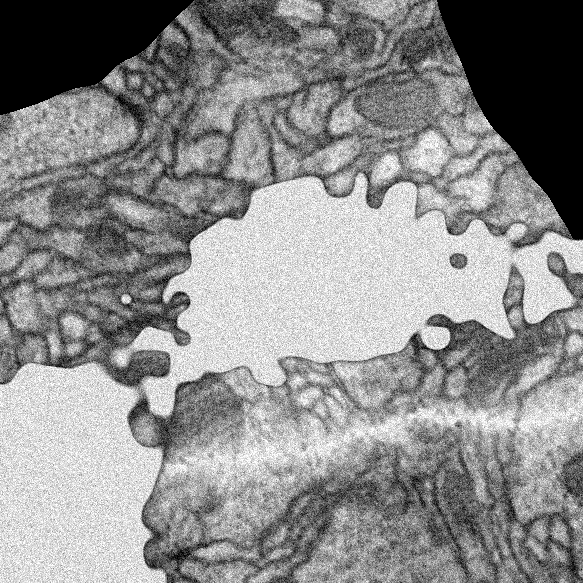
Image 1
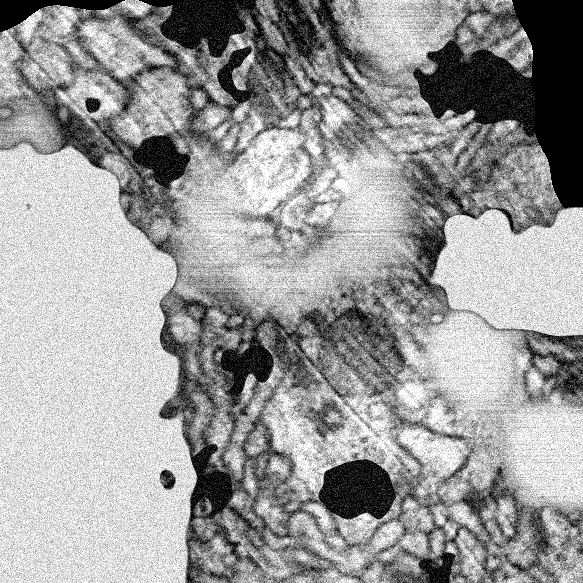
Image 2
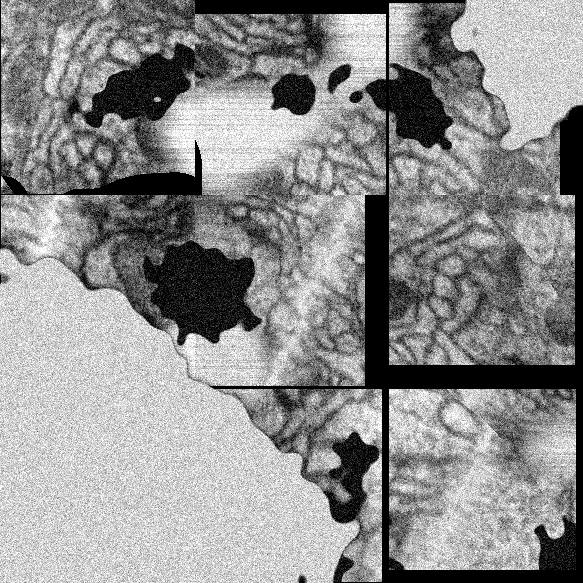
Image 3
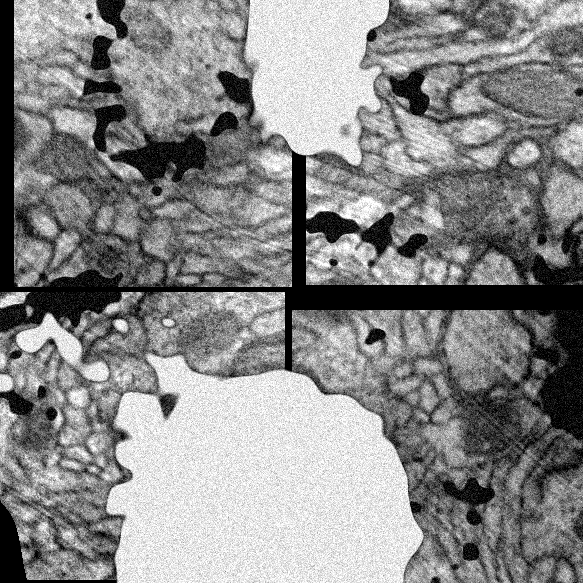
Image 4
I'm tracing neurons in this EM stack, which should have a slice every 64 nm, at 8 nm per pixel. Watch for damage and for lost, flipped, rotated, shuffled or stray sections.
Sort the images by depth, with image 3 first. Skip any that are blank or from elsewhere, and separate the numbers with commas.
3, 1, 4, 2

